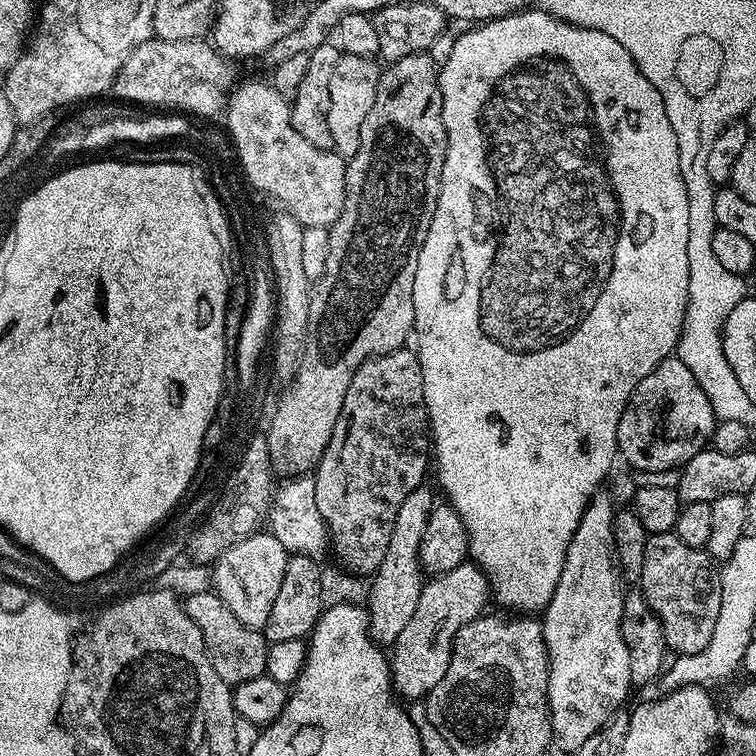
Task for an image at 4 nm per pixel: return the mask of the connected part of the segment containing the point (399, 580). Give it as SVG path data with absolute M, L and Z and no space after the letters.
M428 486L416 488L410 498L402 502L398 509L398 518L394 518L394 530L390 530L390 543L386 545L382 566L378 566L370 577L372 585L368 588L368 604L366 603L368 633L378 645L393 644L418 607L418 598L426 583L420 567L422 533L426 531L426 518L430 518L433 506L434 499L432 500L432 492Z

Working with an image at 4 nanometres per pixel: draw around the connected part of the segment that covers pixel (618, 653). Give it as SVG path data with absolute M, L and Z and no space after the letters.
M604 490L597 491L592 497L578 522L578 530L574 530L574 538L570 538L566 562L562 562L562 578L558 578L558 586L554 586L554 598L550 598L542 613L544 645L548 651L548 709L552 744L568 754L576 753L590 734L597 732L615 712L621 711L623 704L620 703L634 688L630 678L630 654L626 650L626 642L622 642L625 589L620 588L622 577L616 563L612 529L617 511L617 505L612 505Z

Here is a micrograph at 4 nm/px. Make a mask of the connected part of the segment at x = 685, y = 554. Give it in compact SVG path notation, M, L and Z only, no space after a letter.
M675 531L651 533L646 542L646 559L642 562L638 591L646 598L650 610L654 610L658 622L662 622L669 653L676 656L698 654L710 646L714 622L718 622L718 610L722 610L722 586L717 565L705 549L686 546Z

